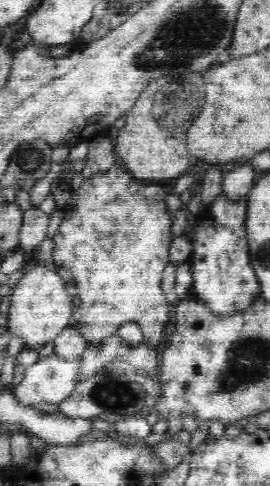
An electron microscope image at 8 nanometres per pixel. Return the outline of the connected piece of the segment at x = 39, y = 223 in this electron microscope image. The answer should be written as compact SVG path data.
M32 206L24 211L23 224L19 232L20 244L18 250L25 256L31 254L33 250L47 237L49 226L49 216L39 207Z

